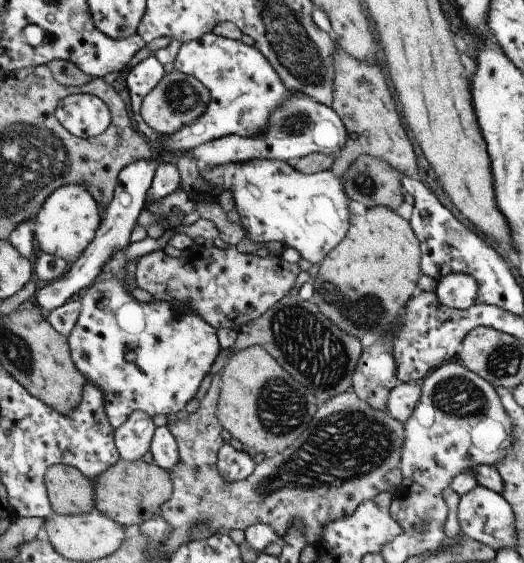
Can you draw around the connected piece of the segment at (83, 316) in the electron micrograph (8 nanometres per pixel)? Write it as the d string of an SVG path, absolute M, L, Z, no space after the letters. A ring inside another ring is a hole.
M125 249L116 252L107 262L105 262L99 277L94 281L92 286L87 288L86 295L81 296L82 305L80 315L76 320L73 330L67 337L69 339L71 358L75 363L75 366L82 372L82 375L84 375L88 382L92 381L105 394L105 414L109 419L110 425L112 425L114 429L120 427L126 419L128 419L128 416L136 410L143 411L150 417L154 417L160 413L167 416L171 413L176 415L181 409L189 408L190 400L196 397L196 391L198 391L202 379L211 372L210 368L212 367L212 363L216 361L216 357L218 357L218 353L220 353L220 350L222 349L218 342L218 337L216 336L217 329L212 327L212 325L210 325L196 310L191 310L188 306L185 307L184 304L173 306L171 303L154 299L150 303L139 302L135 297L132 297L129 294L128 287L123 287L122 283L118 283L118 281L122 281L122 279L127 281L124 271L126 264L128 264L128 261L125 258ZM128 349L134 349L136 352L136 360L133 362L128 362L124 358Z

